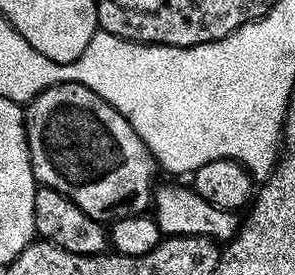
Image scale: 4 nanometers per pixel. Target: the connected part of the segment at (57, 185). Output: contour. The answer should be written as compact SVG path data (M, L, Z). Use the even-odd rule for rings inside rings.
M90 83L51 84L26 105L25 123L33 174L42 187L65 194L77 202L77 206L81 206L89 218L104 222L142 216L152 207L153 193L157 187L157 161L143 144L137 130L133 130L127 119L109 106L105 98L98 96Z

